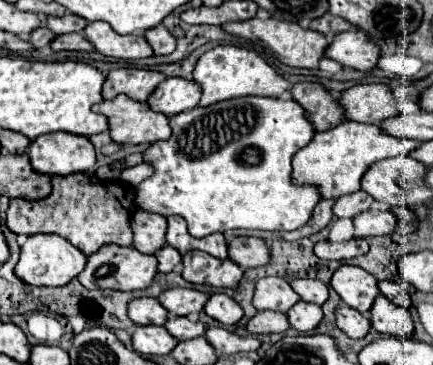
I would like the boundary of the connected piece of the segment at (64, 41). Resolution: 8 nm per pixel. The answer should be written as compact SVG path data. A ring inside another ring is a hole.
M66 34L66 36L56 36L52 42L50 42L50 48L54 52L58 50L94 50L94 46L82 36L82 34Z

